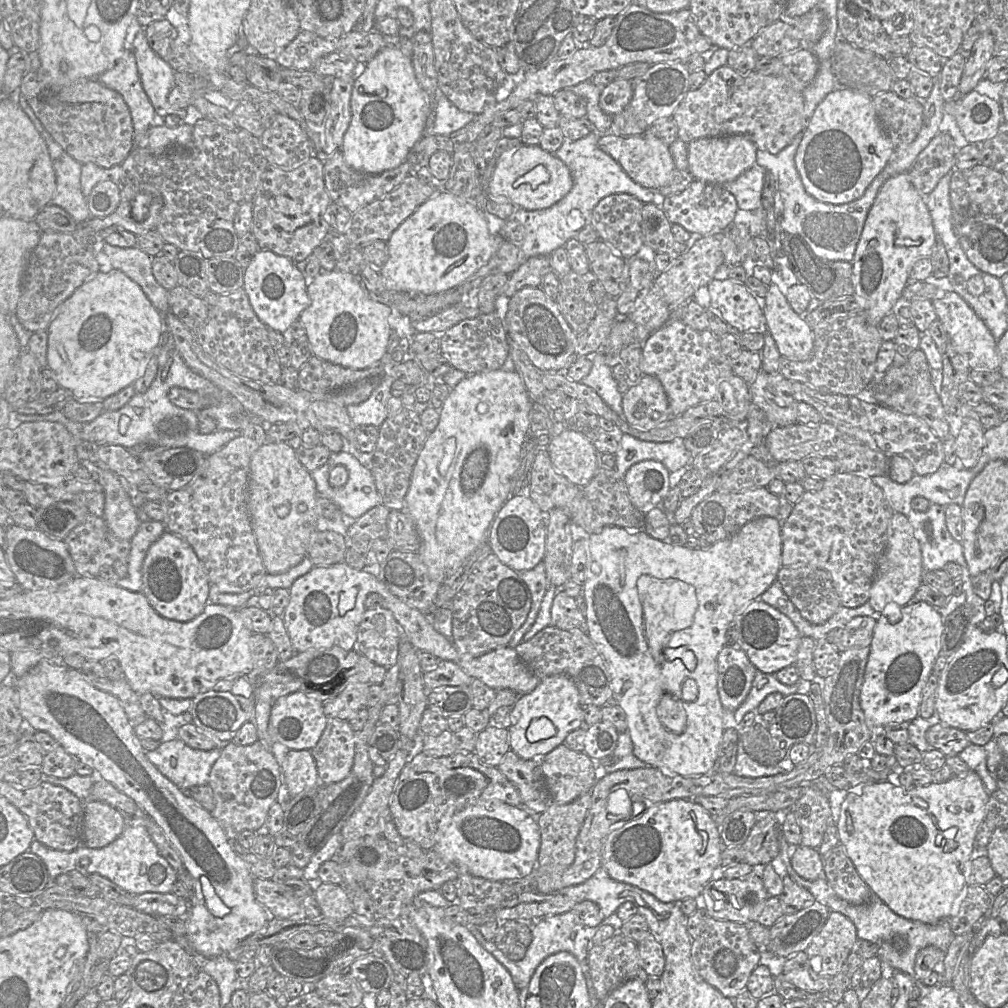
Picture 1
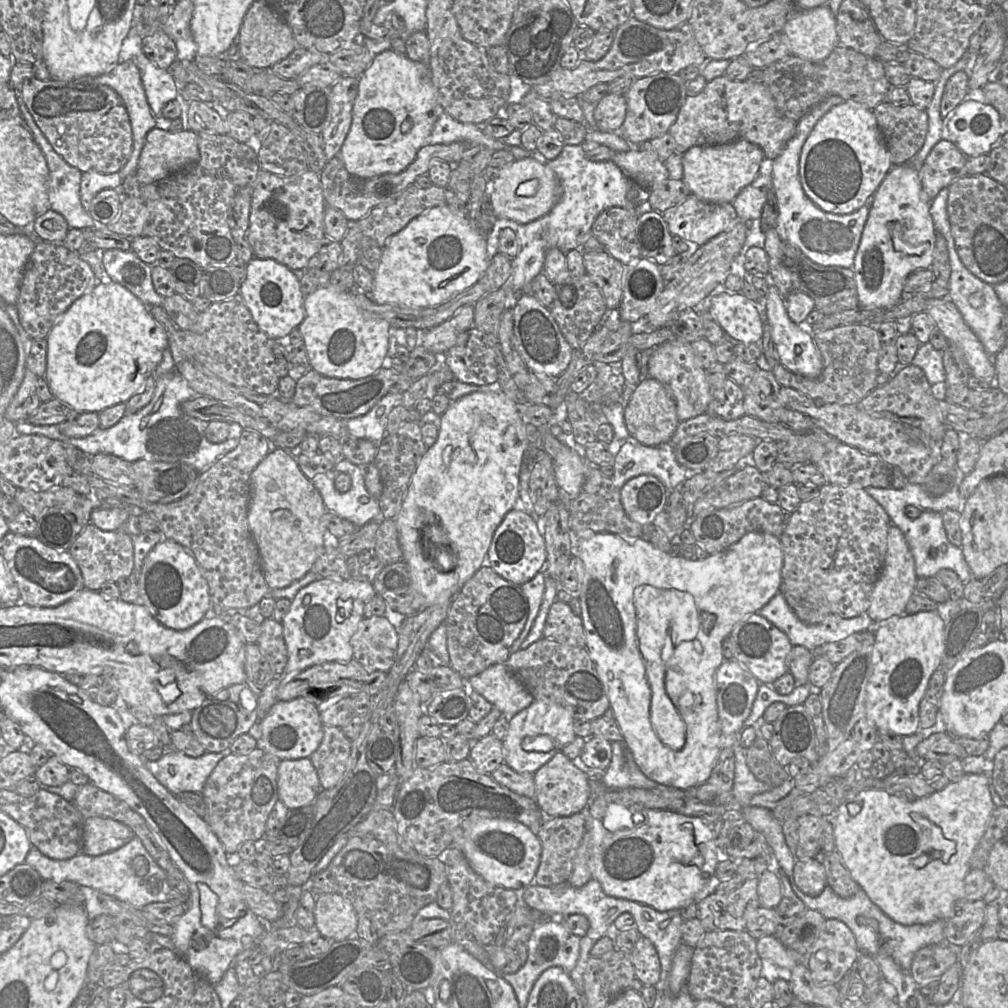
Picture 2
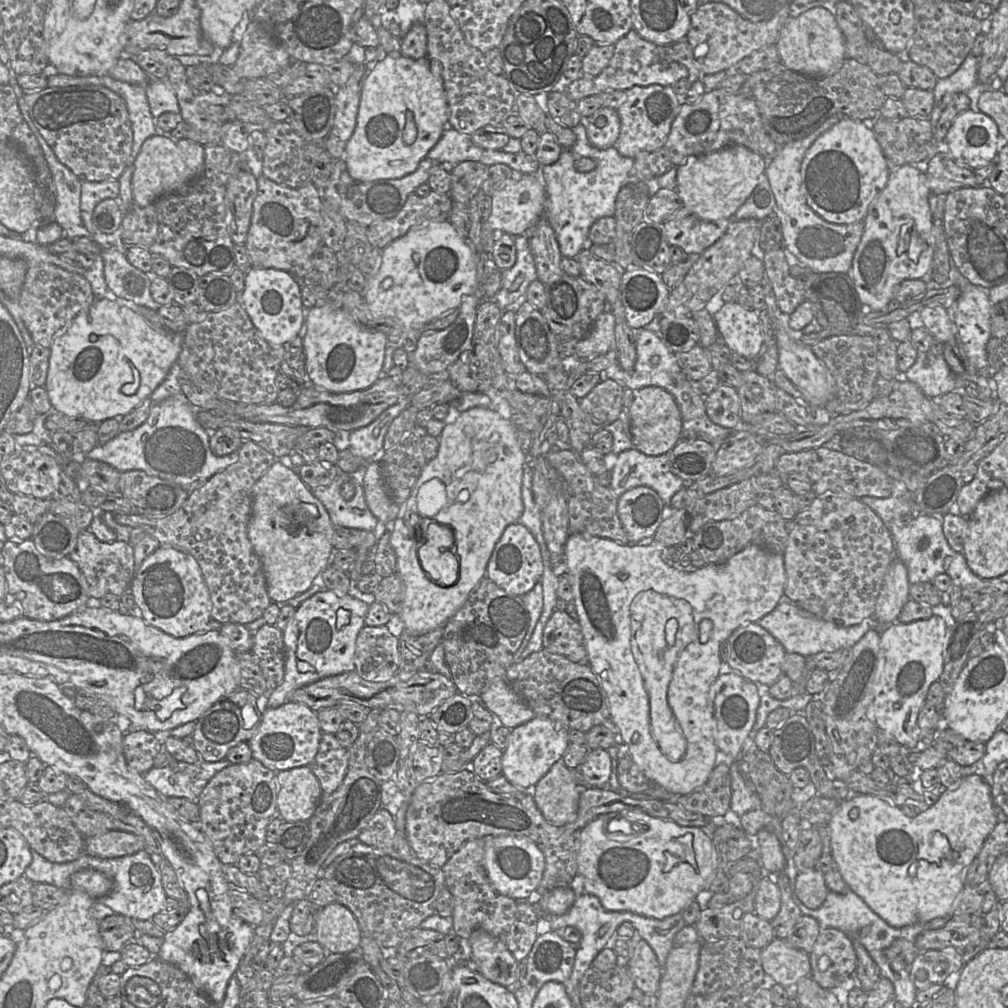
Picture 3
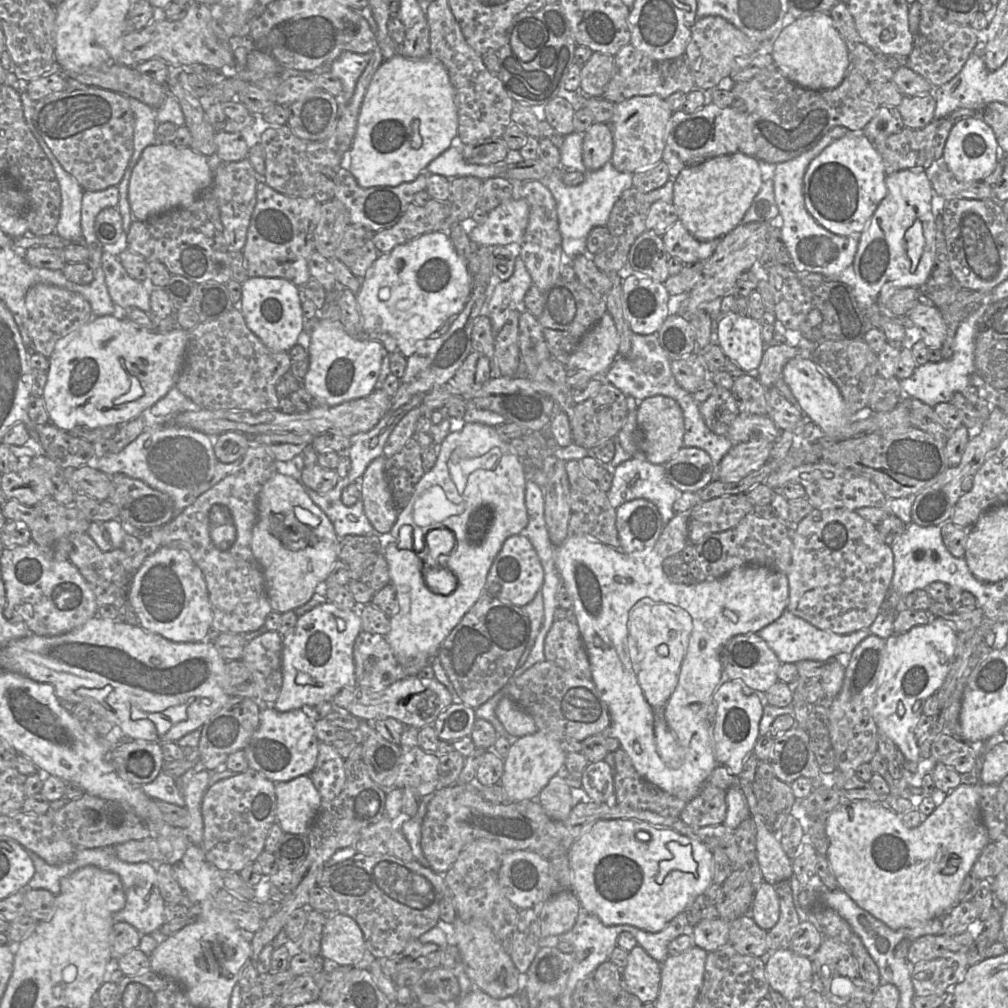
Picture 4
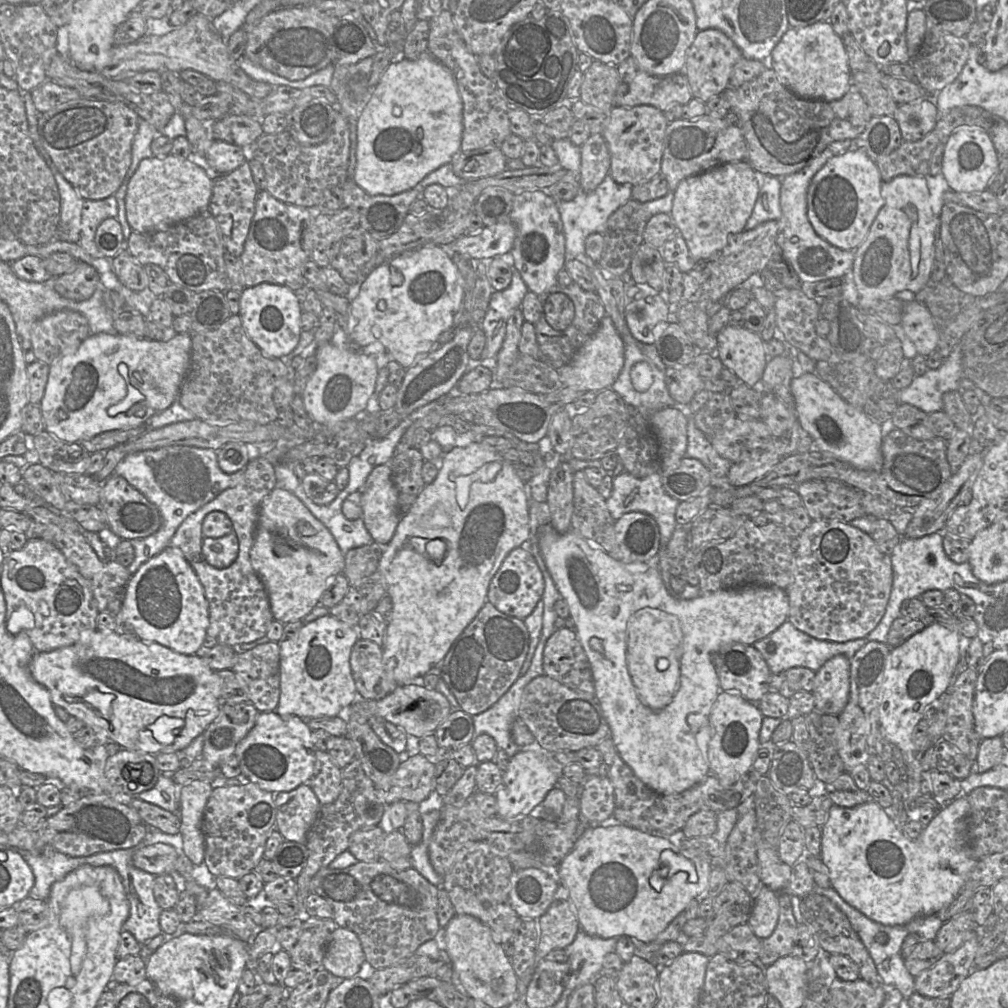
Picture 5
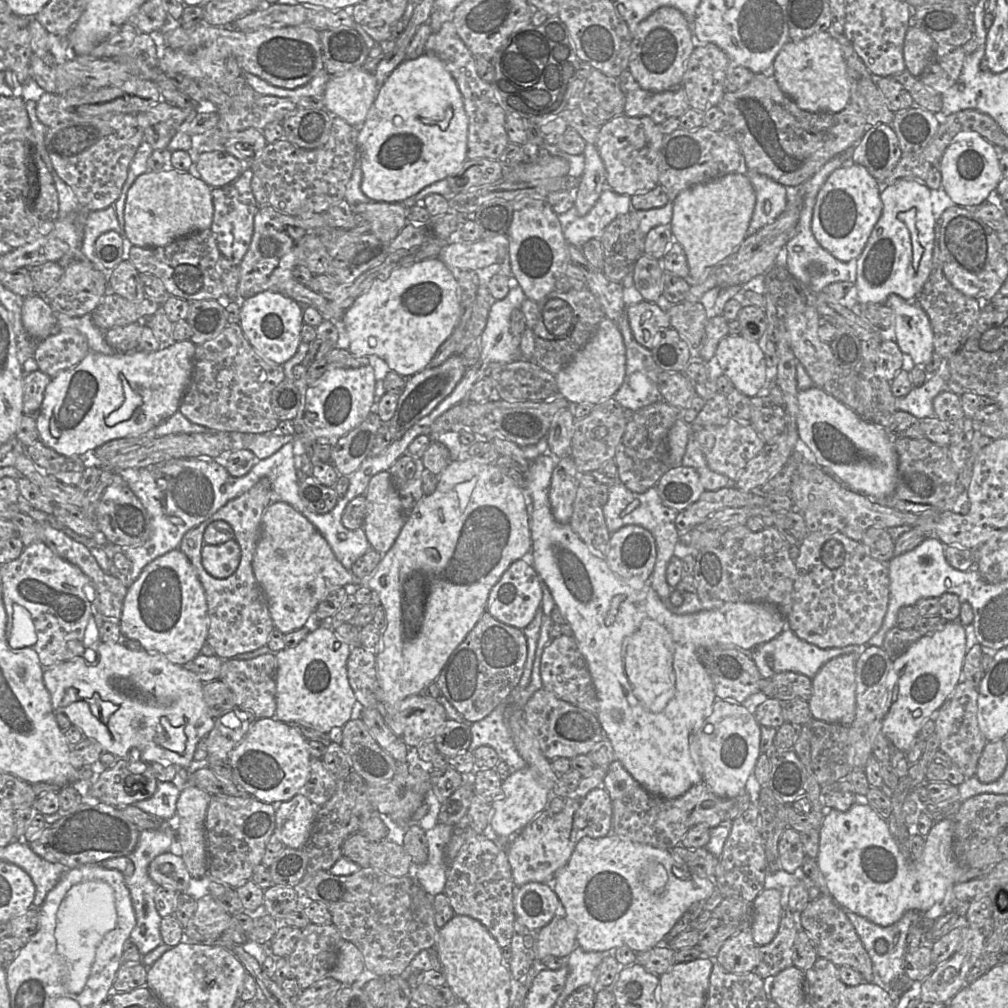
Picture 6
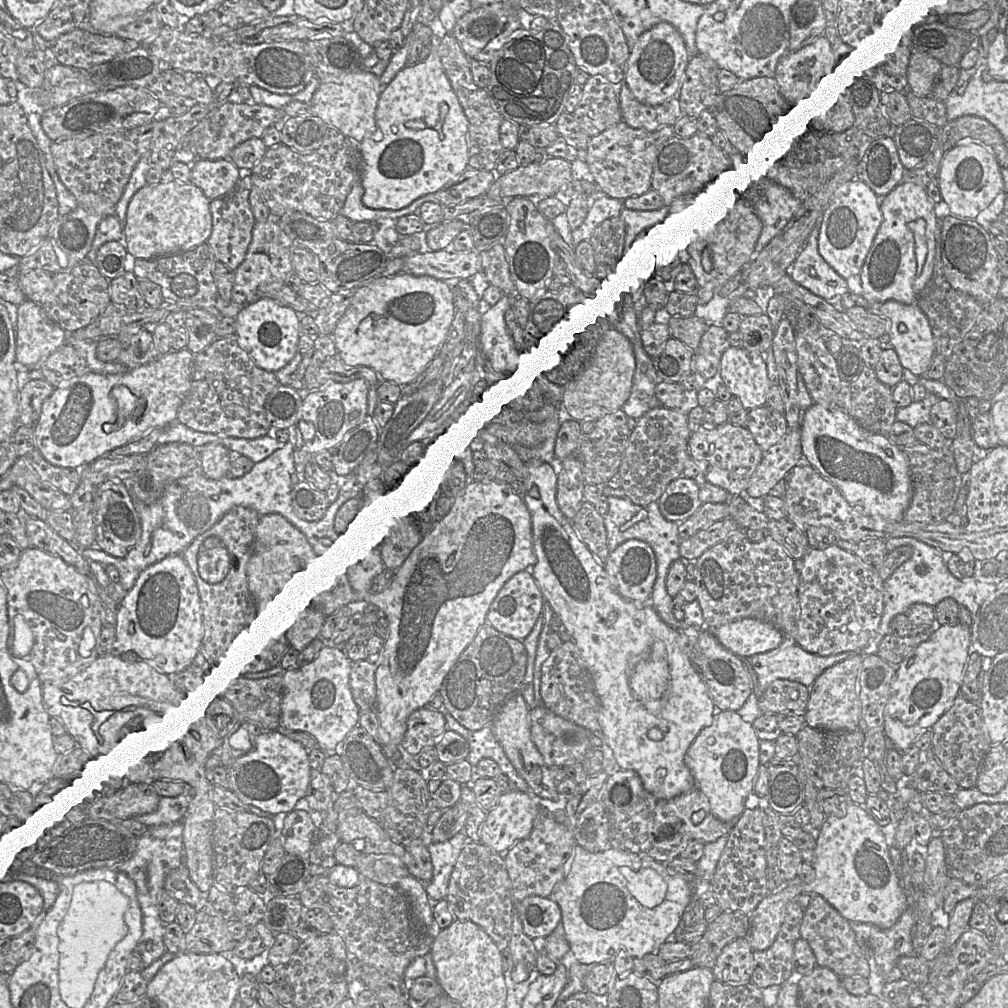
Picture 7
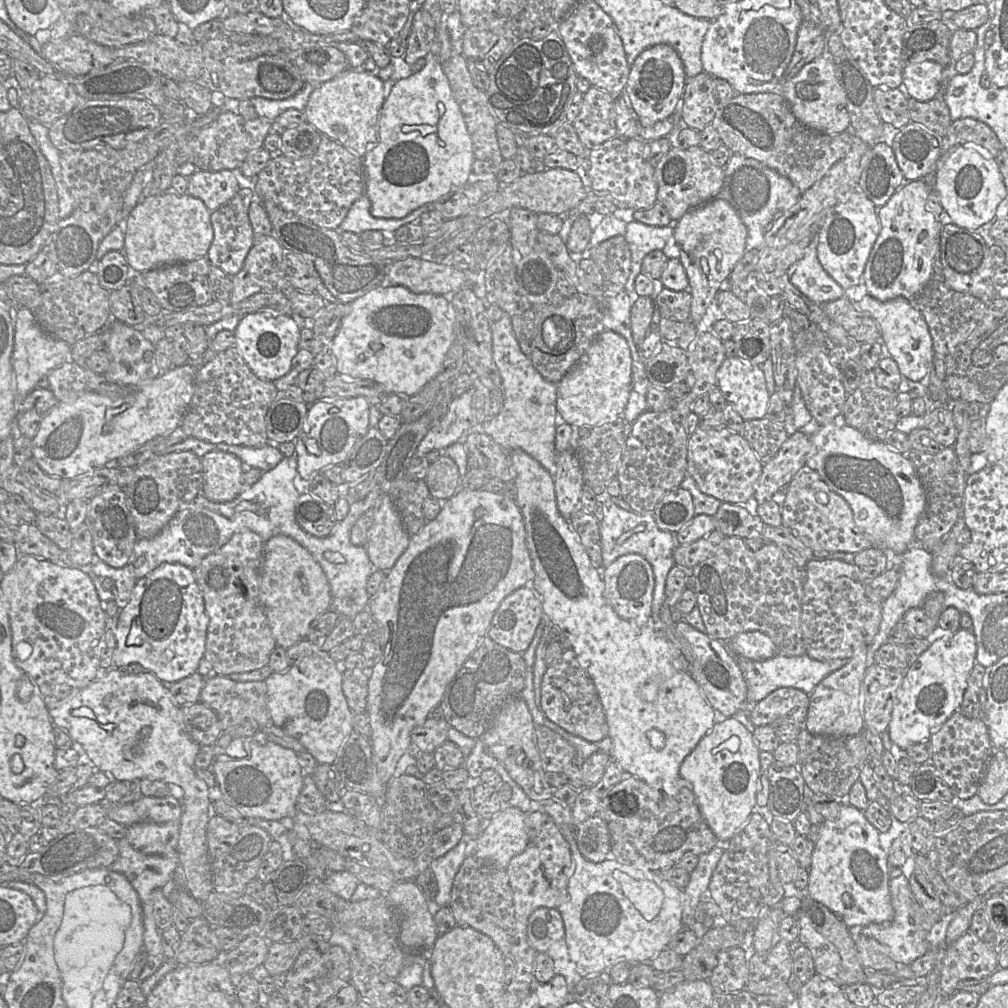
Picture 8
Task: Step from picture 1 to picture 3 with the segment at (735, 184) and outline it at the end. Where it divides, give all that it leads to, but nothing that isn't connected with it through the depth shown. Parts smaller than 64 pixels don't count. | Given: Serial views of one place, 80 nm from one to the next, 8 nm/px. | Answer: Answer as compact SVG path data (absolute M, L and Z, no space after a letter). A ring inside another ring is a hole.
M764 173L759 179L759 184L751 196L736 211L735 220L757 219L765 220L777 209L775 196L770 186L769 179Z

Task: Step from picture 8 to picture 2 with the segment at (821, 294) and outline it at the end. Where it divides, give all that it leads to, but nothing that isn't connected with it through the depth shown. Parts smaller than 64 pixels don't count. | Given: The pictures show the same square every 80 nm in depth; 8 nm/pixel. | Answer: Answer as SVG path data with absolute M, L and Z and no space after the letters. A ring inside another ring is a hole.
M831 96L804 115L797 124L795 135L783 152L774 159L772 190L790 243L799 248L813 262L823 266L853 268L855 255L868 219L872 199L850 214L832 214L821 210L805 194L799 173L802 148L820 118L833 106L841 103L839 96Z

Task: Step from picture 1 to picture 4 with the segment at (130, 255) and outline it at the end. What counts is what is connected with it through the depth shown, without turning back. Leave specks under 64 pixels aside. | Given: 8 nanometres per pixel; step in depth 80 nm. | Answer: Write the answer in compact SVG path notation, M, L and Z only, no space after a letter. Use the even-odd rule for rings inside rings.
M103 251L101 262L108 292L114 304L136 307L151 316L150 296L155 288L151 280L147 278L143 282L132 278L121 264L118 255L108 251Z

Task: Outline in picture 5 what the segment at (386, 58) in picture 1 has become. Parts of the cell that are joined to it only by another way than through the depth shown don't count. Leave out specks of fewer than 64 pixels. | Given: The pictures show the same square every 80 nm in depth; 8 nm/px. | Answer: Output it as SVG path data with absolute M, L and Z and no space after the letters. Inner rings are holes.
M428 51L419 55L417 59L404 58L398 62L392 62L384 71L379 83L372 91L370 98L361 111L357 124L357 151L356 167L354 173L355 182L370 195L392 196L415 188L428 174L442 165L452 162L453 157L461 151L463 134L463 103L458 91L456 80L452 72L441 62L435 59Z

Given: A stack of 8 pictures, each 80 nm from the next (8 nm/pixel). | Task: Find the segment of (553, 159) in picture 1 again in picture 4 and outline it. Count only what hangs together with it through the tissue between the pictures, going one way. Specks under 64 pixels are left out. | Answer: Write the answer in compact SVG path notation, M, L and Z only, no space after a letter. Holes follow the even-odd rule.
M508 200L493 209L486 221L468 234L469 240L478 247L508 246L513 242L520 244L528 218L529 205L526 200Z

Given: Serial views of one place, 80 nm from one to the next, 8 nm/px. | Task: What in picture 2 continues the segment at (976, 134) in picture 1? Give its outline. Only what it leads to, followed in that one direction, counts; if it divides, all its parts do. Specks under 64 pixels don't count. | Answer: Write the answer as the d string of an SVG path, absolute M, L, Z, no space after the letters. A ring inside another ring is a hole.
M968 98L948 119L948 129L956 138L955 145L966 157L988 155L1005 132L994 107Z

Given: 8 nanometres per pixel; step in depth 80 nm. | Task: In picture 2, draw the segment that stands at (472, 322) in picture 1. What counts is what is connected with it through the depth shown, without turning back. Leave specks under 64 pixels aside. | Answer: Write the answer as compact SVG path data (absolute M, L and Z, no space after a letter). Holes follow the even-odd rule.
M472 327L456 346L443 355L455 379L476 386L497 382L496 344L498 337Z

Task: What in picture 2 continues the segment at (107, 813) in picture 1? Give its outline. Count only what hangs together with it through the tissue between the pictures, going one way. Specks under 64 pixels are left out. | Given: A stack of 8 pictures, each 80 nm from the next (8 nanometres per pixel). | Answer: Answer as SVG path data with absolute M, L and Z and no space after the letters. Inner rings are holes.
M91 817L83 821L82 852L99 856L127 844L135 834L123 823L105 817Z

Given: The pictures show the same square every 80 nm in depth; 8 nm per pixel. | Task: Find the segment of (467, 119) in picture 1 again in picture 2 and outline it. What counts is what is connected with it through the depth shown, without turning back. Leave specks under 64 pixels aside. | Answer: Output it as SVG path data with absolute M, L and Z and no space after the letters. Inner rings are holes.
M442 111L434 125L428 143L449 144L453 142L467 142L490 150L504 149L502 141L486 136L477 125L459 122Z

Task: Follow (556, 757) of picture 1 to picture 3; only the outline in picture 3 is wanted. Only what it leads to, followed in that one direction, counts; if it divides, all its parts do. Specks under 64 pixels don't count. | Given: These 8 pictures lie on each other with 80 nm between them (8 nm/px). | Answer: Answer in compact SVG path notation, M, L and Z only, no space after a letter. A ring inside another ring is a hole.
M560 759L536 783L531 794L545 819L555 826L563 826L575 821L581 792L582 789L578 785L576 771L569 769L564 764L563 759Z

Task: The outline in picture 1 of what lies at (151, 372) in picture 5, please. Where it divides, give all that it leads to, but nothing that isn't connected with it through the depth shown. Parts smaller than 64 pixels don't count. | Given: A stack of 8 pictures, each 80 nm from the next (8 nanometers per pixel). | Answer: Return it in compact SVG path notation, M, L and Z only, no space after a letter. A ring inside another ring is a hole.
M117 269L109 272L98 272L93 278L80 286L71 297L58 308L48 327L47 366L54 372L58 386L71 391L80 401L103 401L133 384L142 376L149 359L159 350L164 335L164 319L161 312L148 299L142 288L126 274Z

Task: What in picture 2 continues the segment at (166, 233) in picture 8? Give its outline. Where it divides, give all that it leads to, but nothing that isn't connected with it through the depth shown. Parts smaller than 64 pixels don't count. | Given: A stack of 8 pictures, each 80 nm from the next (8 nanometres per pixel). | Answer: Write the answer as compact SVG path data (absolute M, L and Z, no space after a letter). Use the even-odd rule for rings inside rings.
M154 127L146 135L135 173L137 181L151 184L197 162L198 141L198 135L189 129L171 132Z

